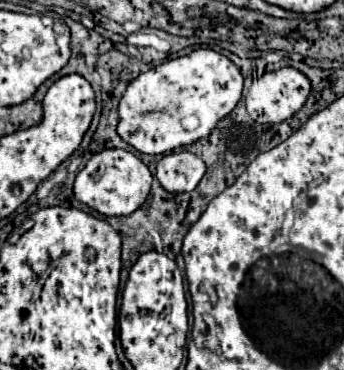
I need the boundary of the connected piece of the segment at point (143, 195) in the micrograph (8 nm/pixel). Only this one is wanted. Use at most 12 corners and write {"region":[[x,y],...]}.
{"region":[[125,149],[93,155],[75,197],[131,215],[151,193],[149,167]]}

